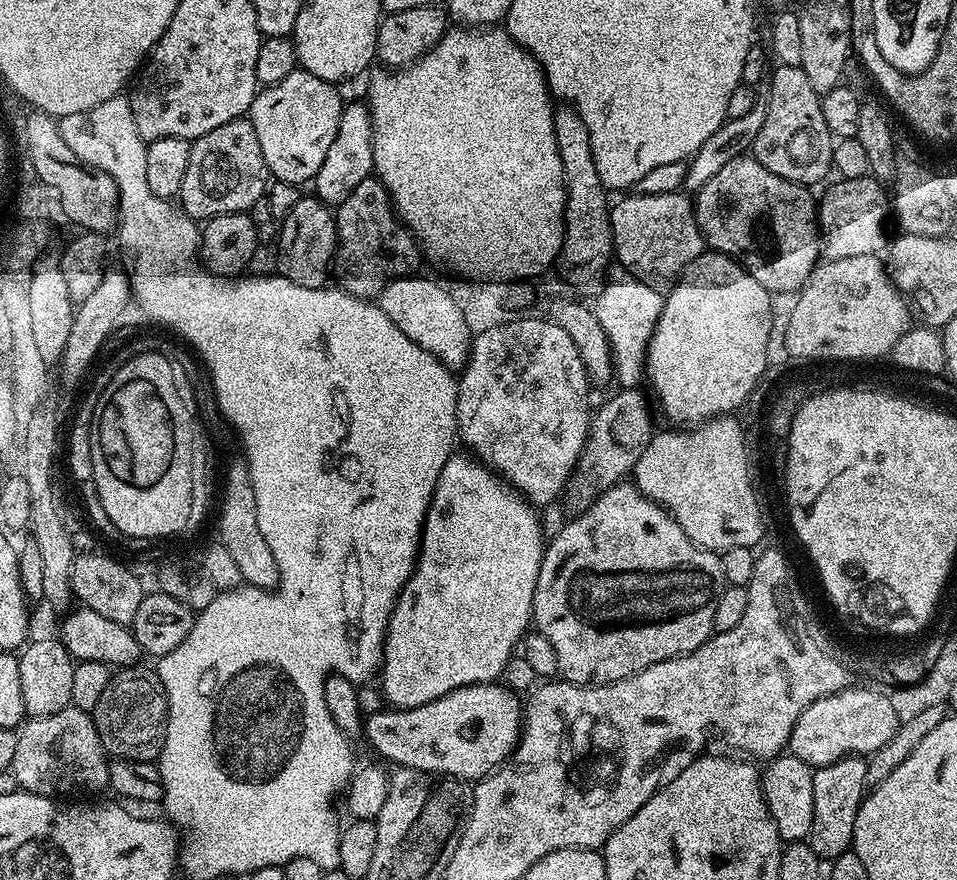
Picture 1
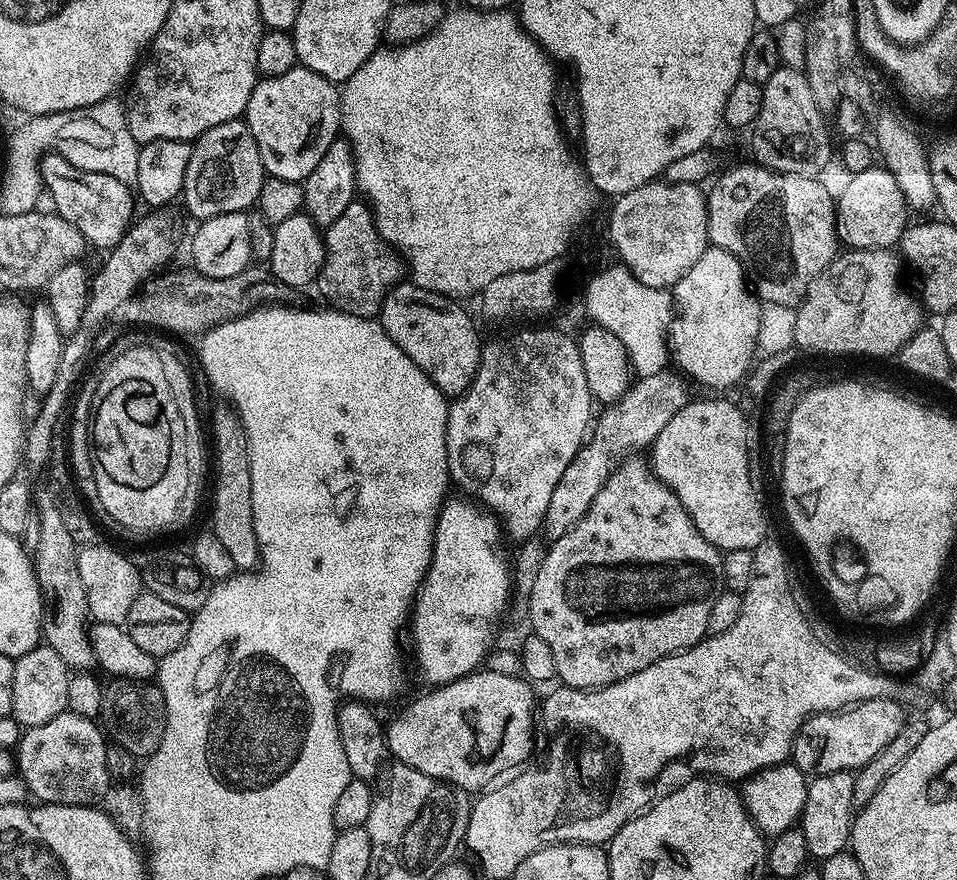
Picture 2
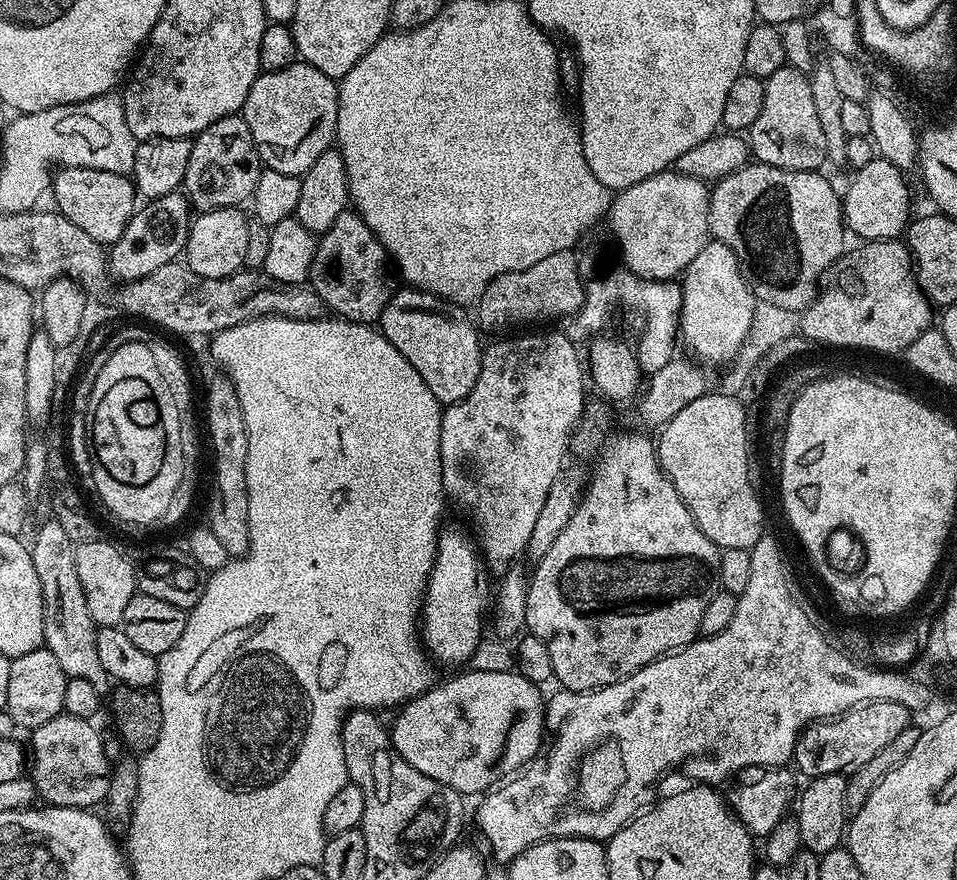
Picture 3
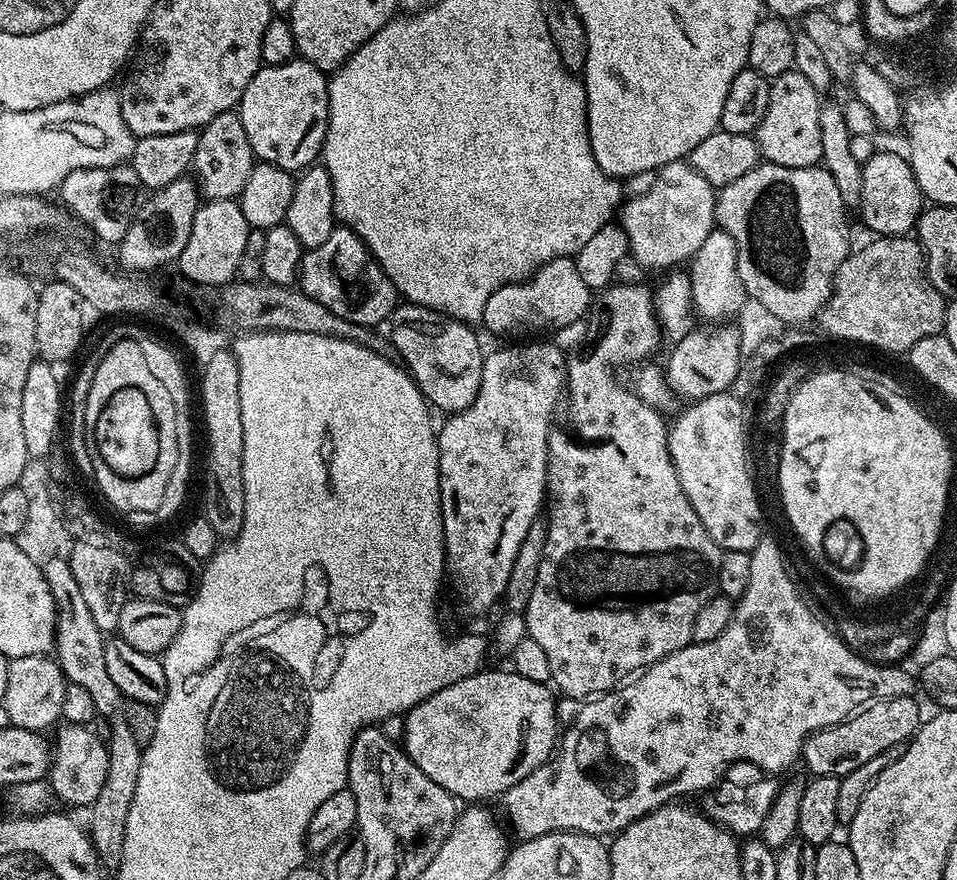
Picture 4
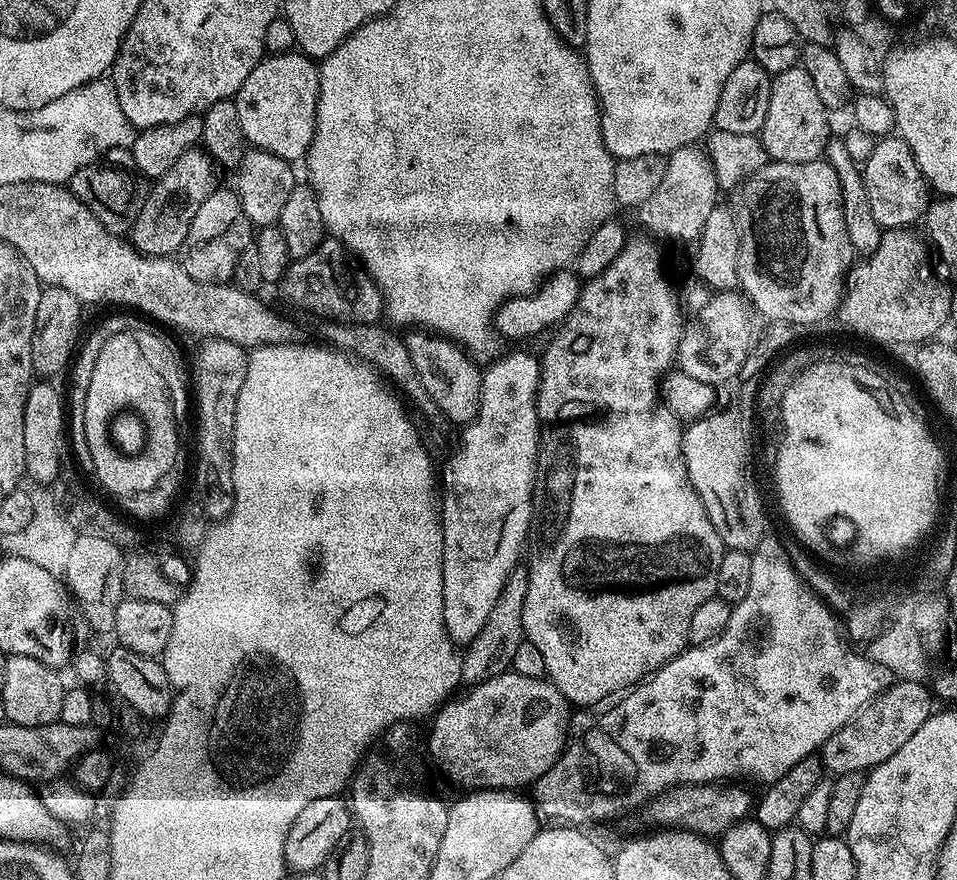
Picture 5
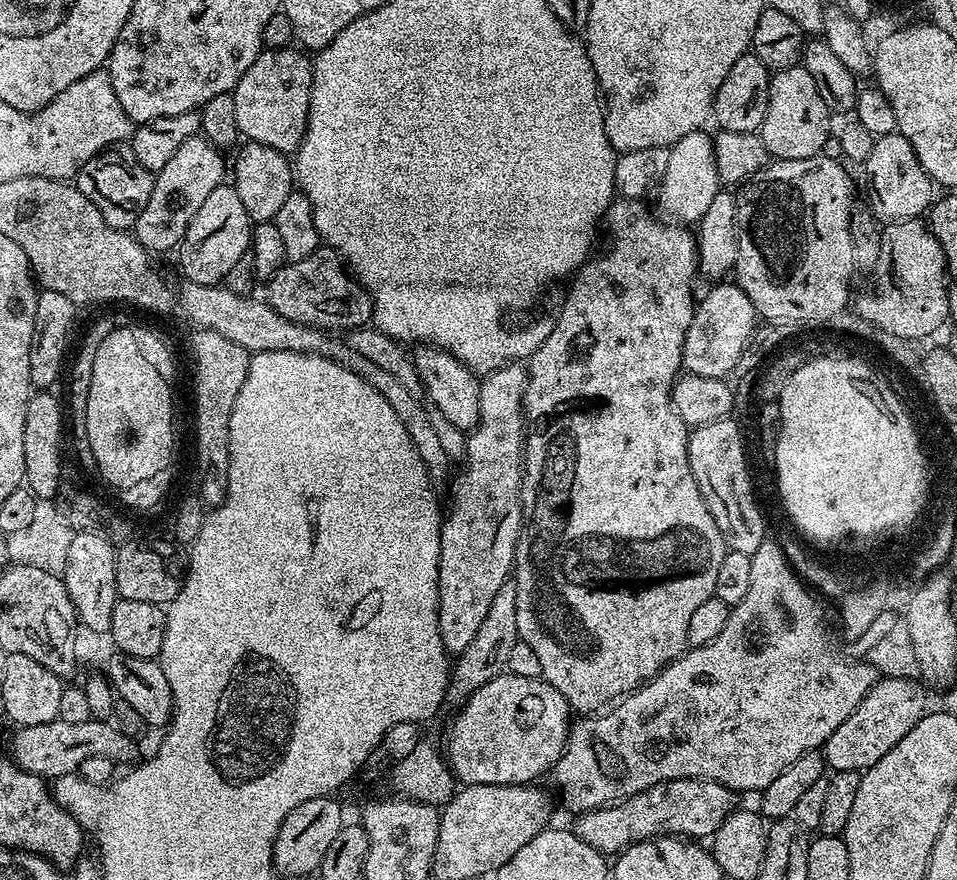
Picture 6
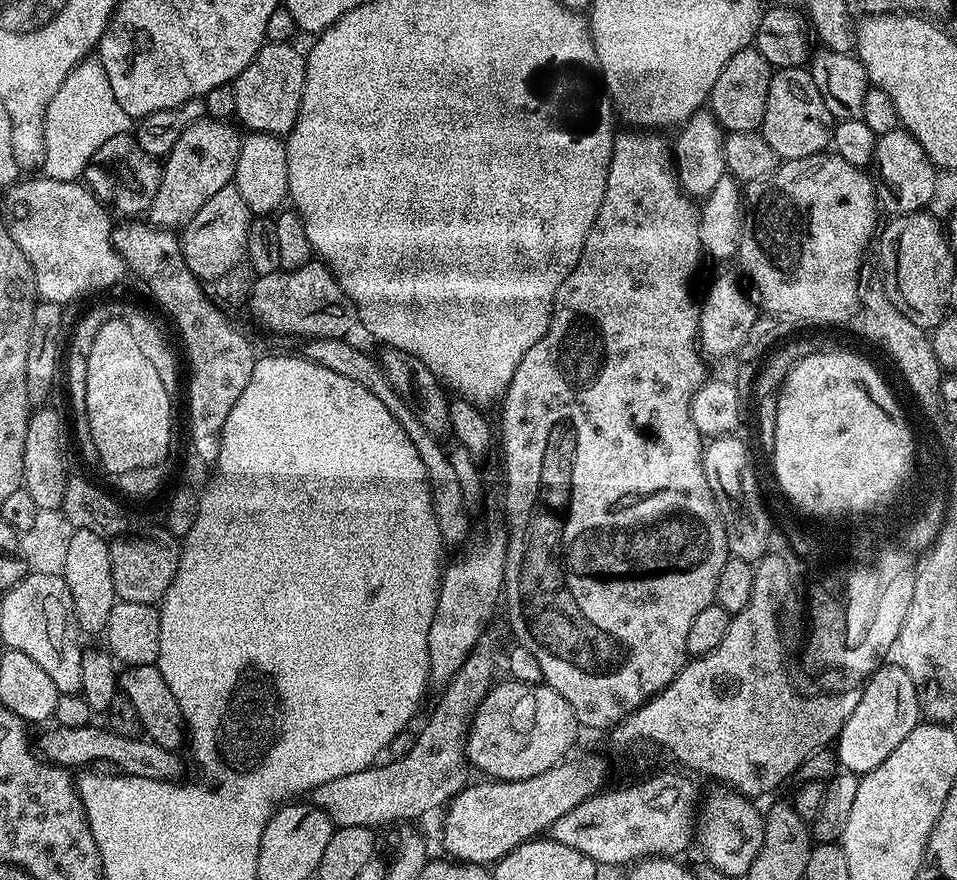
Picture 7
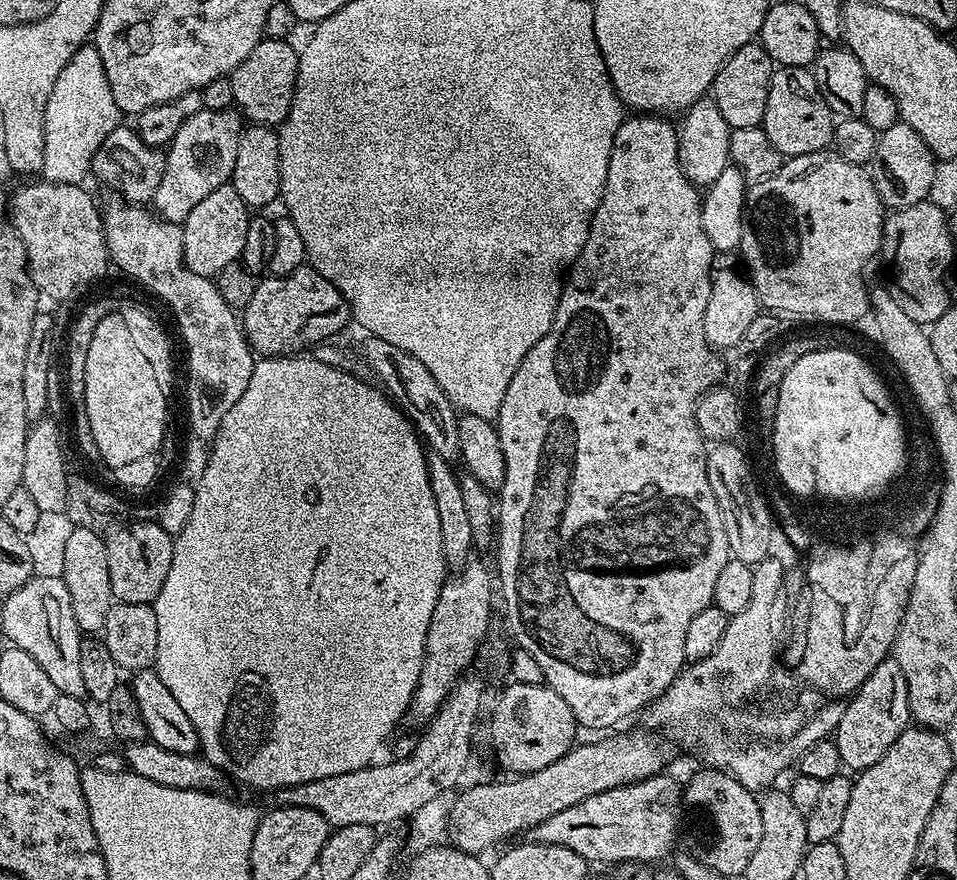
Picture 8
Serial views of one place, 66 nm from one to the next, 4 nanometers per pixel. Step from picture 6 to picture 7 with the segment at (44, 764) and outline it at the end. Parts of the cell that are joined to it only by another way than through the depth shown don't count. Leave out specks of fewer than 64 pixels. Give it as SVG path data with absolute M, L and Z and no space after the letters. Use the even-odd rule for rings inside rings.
M52 726L49 732L44 732L40 736L39 755L49 764L69 770L80 770L85 766L95 765L97 760L105 760L114 762L116 769L126 776L154 778L155 780L169 780L175 777L176 767L179 766L180 760L176 757L177 753L173 749L163 748L152 740L140 736L123 736L107 726L96 727L62 728Z

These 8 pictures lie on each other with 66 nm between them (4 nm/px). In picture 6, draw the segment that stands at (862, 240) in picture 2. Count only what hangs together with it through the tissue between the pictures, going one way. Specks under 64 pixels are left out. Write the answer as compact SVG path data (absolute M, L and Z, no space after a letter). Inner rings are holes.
M898 131L876 137L874 150L866 165L868 180L872 183L872 204L870 211L877 221L895 222L898 220L915 220L923 217L934 203L934 185L926 174L914 146Z

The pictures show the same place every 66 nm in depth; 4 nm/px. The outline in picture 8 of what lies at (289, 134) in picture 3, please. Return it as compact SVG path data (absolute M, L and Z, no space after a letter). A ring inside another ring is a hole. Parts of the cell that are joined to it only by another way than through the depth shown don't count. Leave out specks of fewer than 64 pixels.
M262 39L232 71L230 79L234 86L235 107L253 124L280 126L288 118L288 109L292 107L292 99L296 93L300 61L299 51L295 47L292 49L288 43L287 39Z

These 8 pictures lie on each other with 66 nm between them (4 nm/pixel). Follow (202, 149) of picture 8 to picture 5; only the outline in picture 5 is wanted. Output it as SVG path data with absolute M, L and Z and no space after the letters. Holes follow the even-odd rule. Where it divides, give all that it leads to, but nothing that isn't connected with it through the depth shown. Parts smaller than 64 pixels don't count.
M193 150L182 154L182 158L153 183L156 185L147 189L142 210L130 229L130 243L137 252L143 256L166 257L179 253L190 222L194 222L194 214L198 214L202 202L206 202L217 187L212 168L214 164L207 152Z

